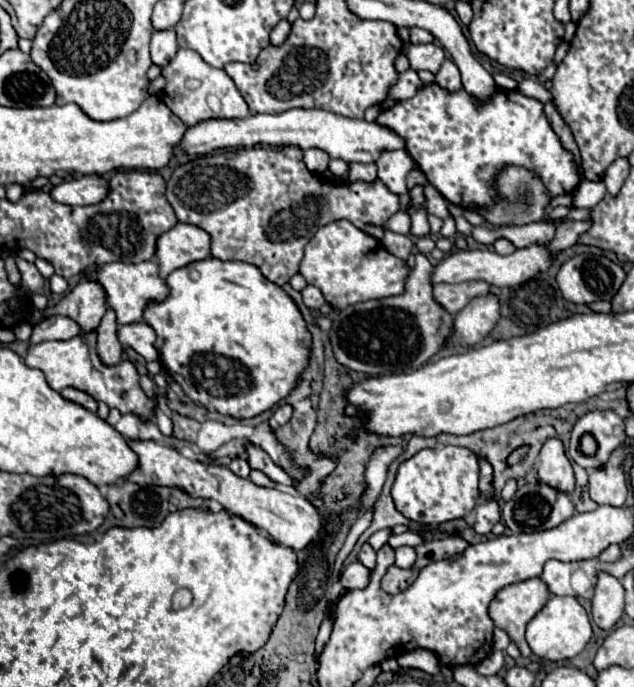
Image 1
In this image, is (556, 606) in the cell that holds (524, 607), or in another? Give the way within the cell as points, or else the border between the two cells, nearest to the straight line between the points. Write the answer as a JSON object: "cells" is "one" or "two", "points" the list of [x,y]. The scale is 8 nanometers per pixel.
{"cells":"two","points":[[534,658],[533,652],[526,642],[525,631],[530,620],[533,620],[534,616],[542,610],[546,602],[551,598],[551,595]]}

